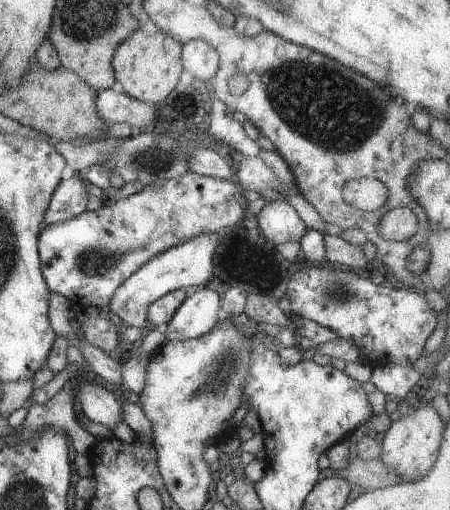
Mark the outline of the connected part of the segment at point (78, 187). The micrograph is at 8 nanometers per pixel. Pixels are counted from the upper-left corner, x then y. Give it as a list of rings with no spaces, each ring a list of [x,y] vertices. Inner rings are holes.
[[[80,176],[64,177],[52,194],[44,225],[59,224],[86,211],[89,193]]]

